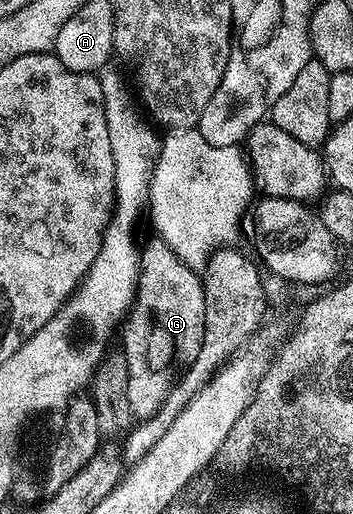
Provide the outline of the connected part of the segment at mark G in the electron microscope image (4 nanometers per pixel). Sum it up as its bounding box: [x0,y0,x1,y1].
[122,237,204,421]

